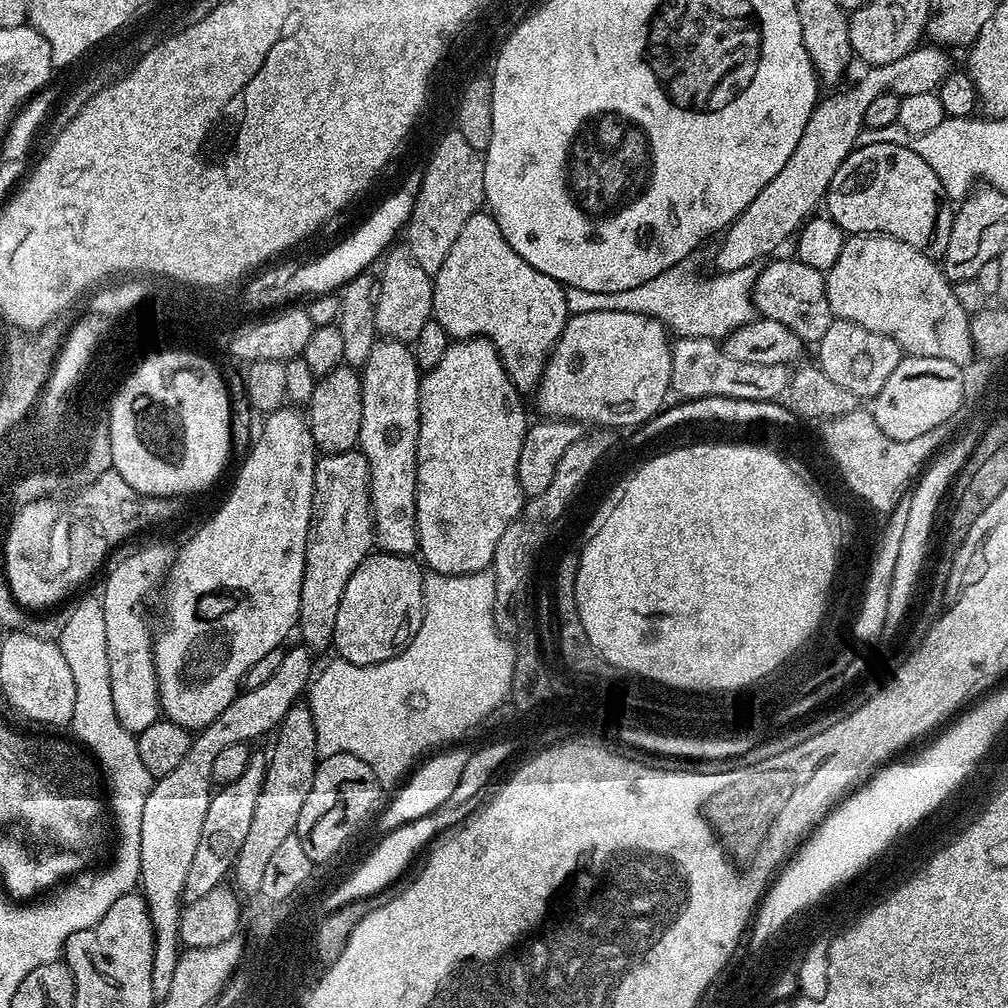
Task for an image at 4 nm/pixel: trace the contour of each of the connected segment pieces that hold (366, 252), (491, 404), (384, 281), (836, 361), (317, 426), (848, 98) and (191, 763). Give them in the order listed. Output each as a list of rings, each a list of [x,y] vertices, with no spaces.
[[[398,170],[398,187],[388,195],[368,216],[368,218],[346,238],[326,251],[318,258],[306,265],[299,265],[295,272],[297,282],[296,294],[302,296],[320,295],[337,291],[356,276],[368,270],[368,266],[385,253],[394,236],[407,225],[409,214],[412,212],[410,201],[416,201],[414,188],[416,180],[410,178],[410,170]]]
[[[483,338],[471,340],[456,340],[449,343],[435,365],[429,367],[420,378],[420,429],[416,443],[416,533],[418,534],[418,552],[424,555],[423,563],[433,573],[446,576],[450,572],[468,572],[468,568],[483,568],[492,563],[494,546],[498,546],[498,538],[502,538],[506,526],[514,522],[520,515],[520,509],[526,503],[524,491],[520,489],[520,475],[518,468],[522,442],[529,430],[530,420],[524,417],[524,404],[521,393],[516,391],[508,371],[504,369],[504,362],[495,346]]]
[[[389,251],[383,257],[384,269],[378,275],[380,289],[374,297],[376,302],[376,331],[390,340],[413,342],[418,338],[422,326],[432,315],[432,276],[422,266],[412,261],[403,251]]]
[[[833,319],[830,330],[822,334],[818,342],[820,360],[818,366],[830,378],[830,382],[838,382],[842,390],[850,390],[858,398],[875,398],[878,390],[886,386],[886,378],[894,374],[894,366],[902,359],[898,342],[894,338],[886,338],[886,334],[878,334],[874,330],[866,330],[866,326],[858,326],[849,320]]]
[[[341,366],[332,372],[319,377],[314,386],[314,394],[306,405],[306,419],[308,429],[316,443],[317,453],[329,456],[351,452],[360,443],[360,426],[362,424],[362,386],[360,385],[360,372],[352,366]]]
[[[917,46],[910,54],[902,54],[902,58],[897,58],[895,62],[886,62],[886,66],[874,66],[864,70],[864,73],[845,90],[841,96],[828,96],[817,103],[816,108],[810,114],[810,122],[806,122],[806,130],[802,130],[802,138],[798,138],[798,146],[794,146],[794,154],[790,154],[790,162],[758,190],[758,198],[742,210],[742,214],[732,224],[729,224],[726,231],[719,237],[720,249],[716,252],[717,269],[731,270],[734,268],[747,268],[755,265],[755,260],[768,258],[783,240],[788,241],[799,231],[801,224],[809,219],[817,211],[816,206],[827,197],[828,187],[838,174],[838,166],[846,162],[846,158],[852,153],[852,149],[857,147],[857,140],[864,127],[864,115],[866,106],[878,98],[878,94],[893,92],[895,96],[909,96],[910,94],[926,94],[936,92],[941,82],[954,70],[952,60],[947,56],[945,49],[940,46]]]
[[[297,644],[286,654],[281,655],[278,670],[274,675],[261,684],[241,691],[234,702],[230,704],[210,724],[201,729],[192,740],[191,748],[186,757],[182,758],[181,765],[172,770],[170,774],[159,777],[152,785],[152,790],[143,803],[142,822],[140,823],[140,883],[144,901],[148,904],[148,913],[154,926],[154,966],[150,970],[150,986],[153,997],[157,1001],[166,998],[170,994],[170,982],[174,982],[174,966],[178,966],[178,958],[182,951],[180,939],[180,914],[182,911],[183,887],[186,874],[189,873],[190,862],[193,861],[194,852],[198,849],[199,838],[202,837],[202,826],[206,819],[211,794],[214,790],[213,766],[219,751],[230,745],[251,743],[252,740],[273,733],[280,725],[286,712],[299,701],[299,698],[309,687],[314,667],[312,668],[314,654],[312,650],[303,644]]]

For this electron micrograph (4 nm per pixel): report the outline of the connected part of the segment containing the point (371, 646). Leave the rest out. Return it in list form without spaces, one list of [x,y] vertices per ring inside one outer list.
[[[379,550],[373,551],[350,574],[346,590],[342,590],[342,602],[338,605],[338,618],[334,621],[334,652],[339,659],[351,664],[377,664],[394,658],[414,638],[424,617],[425,569],[415,564],[412,556],[399,556]]]

